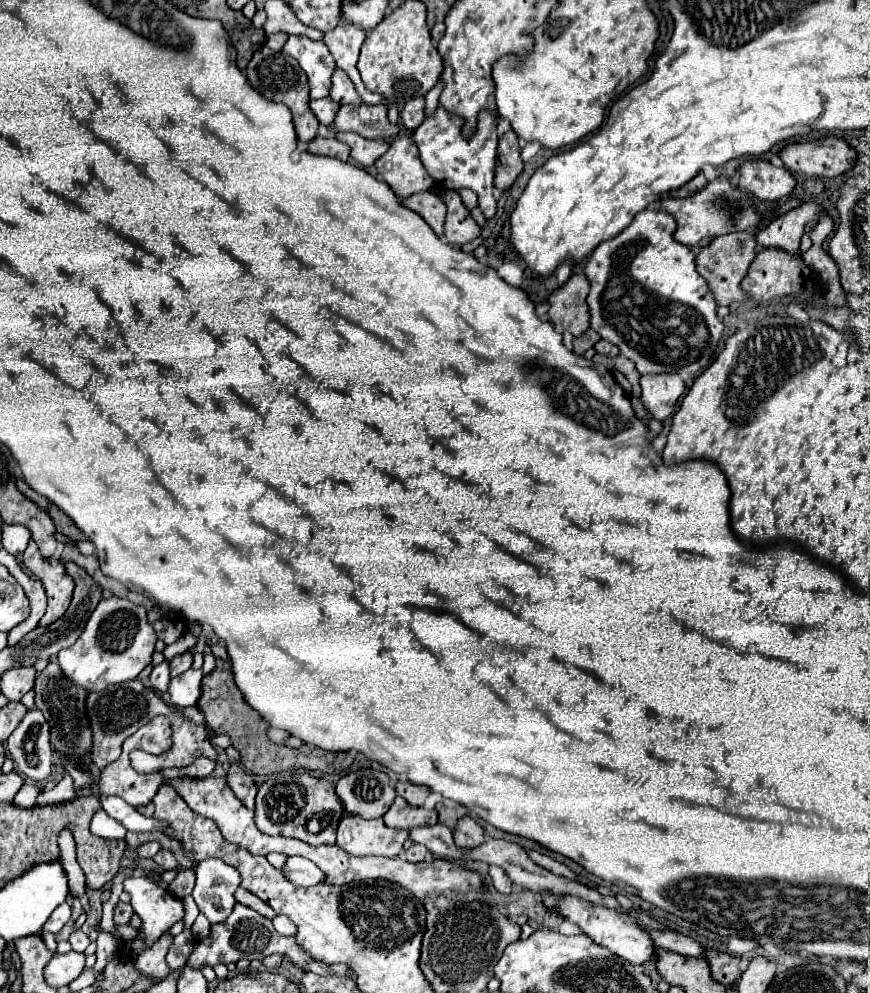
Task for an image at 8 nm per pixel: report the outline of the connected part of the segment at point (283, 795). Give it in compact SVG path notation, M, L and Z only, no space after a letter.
M272 775L256 795L256 825L266 835L294 837L310 845L334 845L334 831L344 815L344 807L328 779L304 775Z

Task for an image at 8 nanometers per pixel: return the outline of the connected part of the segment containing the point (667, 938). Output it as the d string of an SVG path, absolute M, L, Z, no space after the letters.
M648 927L648 931L650 931L656 947L662 947L662 949L674 951L678 955L686 955L686 957L696 957L696 959L704 959L706 957L706 947L702 947L698 941L694 941L688 935L674 933L670 929L668 931L656 931L656 929Z

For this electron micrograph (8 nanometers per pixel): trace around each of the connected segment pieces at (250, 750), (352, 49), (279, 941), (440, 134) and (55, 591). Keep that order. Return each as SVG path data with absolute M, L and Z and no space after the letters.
M216 657L216 669L202 679L202 697L198 699L198 707L206 715L206 725L214 733L226 733L232 741L232 747L240 751L240 761L246 769L250 769L254 775L270 775L280 773L288 769L308 769L308 771L322 771L322 773L342 773L352 765L352 757L346 751L332 753L318 749L314 745L306 745L300 749L292 749L286 745L276 745L268 739L270 723L264 721L258 711L254 711L246 699L242 697L240 689L234 683L232 663L228 659Z
M340 23L334 31L324 33L324 43L328 45L336 65L350 75L350 79L356 85L356 91L360 93L365 104L382 103L388 106L388 100L382 95L368 93L362 79L360 79L360 71L358 71L356 63L358 63L358 55L360 55L360 47L362 47L364 37L366 37L366 33L360 27L346 27L346 23Z
M240 903L234 905L234 909L232 909L232 913L230 913L230 921L226 919L226 921L222 921L222 923L214 923L214 925L210 927L210 935L208 935L208 937L200 939L198 943L194 941L194 949L192 949L192 953L190 953L186 965L192 967L192 969L202 969L204 965L208 965L208 967L214 967L214 965L218 965L218 963L228 965L228 963L236 963L236 961L240 961L240 959L250 959L250 961L260 959L260 961L262 961L264 957L268 957L268 955L272 955L272 953L282 953L282 955L286 955L294 965L298 965L298 967L302 967L302 969L306 969L306 971L318 973L318 975L342 975L342 977L350 977L350 975L352 975L352 969L346 967L344 963L326 965L326 963L320 963L320 961L310 959L310 957L302 951L302 947L296 943L294 937L280 935L280 933L274 929L274 925L272 925L270 919L262 917L260 913L256 913L256 911L252 911L250 907L244 907L244 905L240 905Z
M442 107L428 119L424 119L422 127L412 131L412 139L420 149L420 159L426 171L432 175L436 183L446 189L472 189L478 195L478 205L486 219L496 215L496 199L492 195L494 189L494 165L496 165L496 119L488 113L480 113L478 131L474 137L464 139L460 135L462 121L456 115L450 115Z
M30 541L24 551L24 565L44 583L44 589L48 595L48 609L40 619L40 625L50 625L54 623L54 619L62 617L66 607L70 605L74 579L66 573L60 559L56 557L44 559L34 541Z

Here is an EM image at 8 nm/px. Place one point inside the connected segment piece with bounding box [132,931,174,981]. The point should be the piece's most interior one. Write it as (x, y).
(151, 962)

